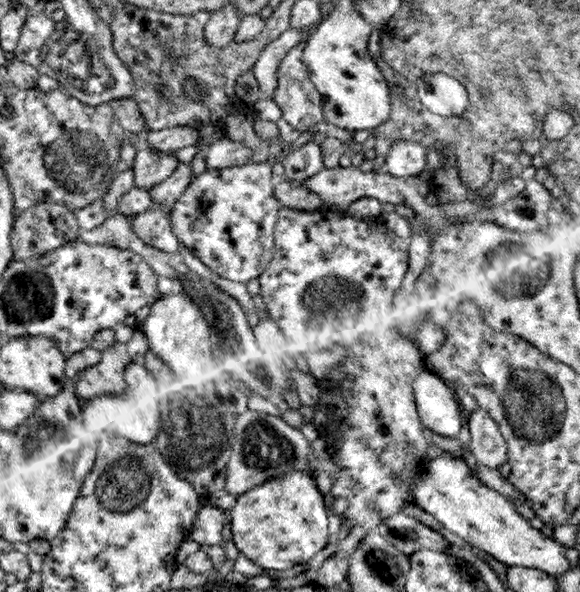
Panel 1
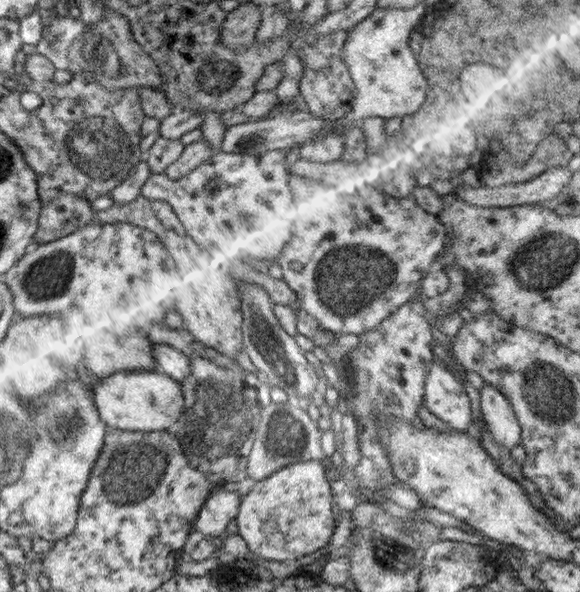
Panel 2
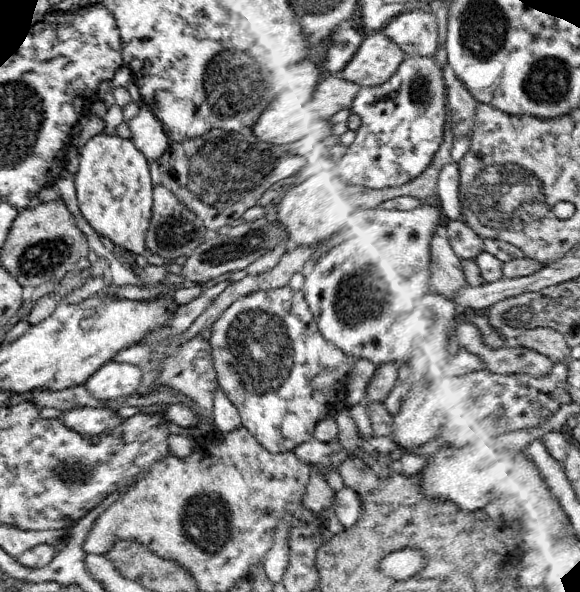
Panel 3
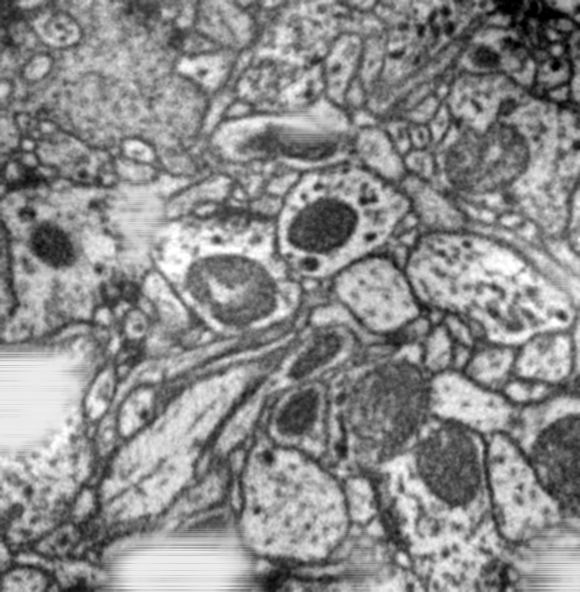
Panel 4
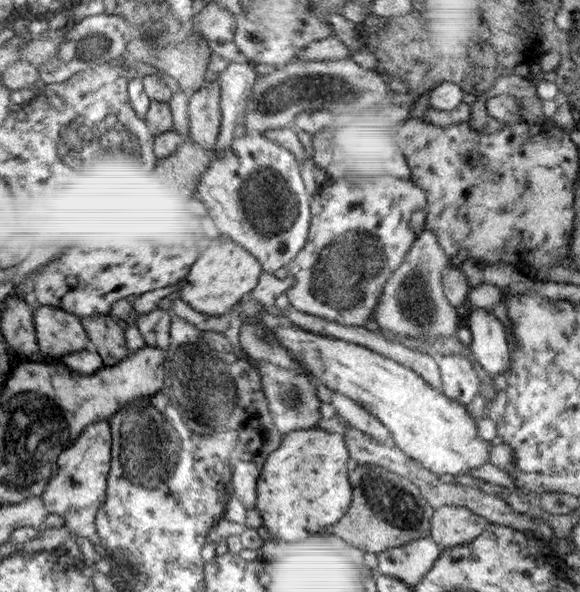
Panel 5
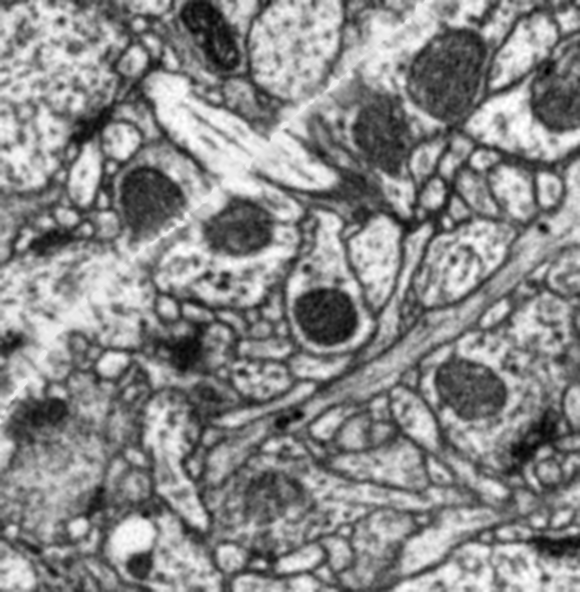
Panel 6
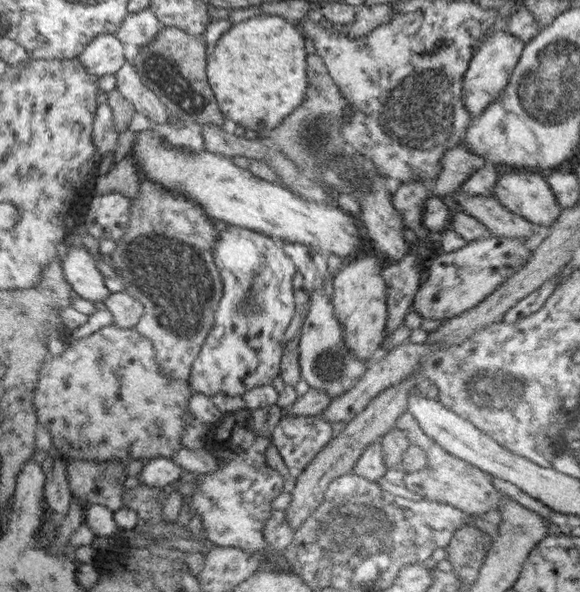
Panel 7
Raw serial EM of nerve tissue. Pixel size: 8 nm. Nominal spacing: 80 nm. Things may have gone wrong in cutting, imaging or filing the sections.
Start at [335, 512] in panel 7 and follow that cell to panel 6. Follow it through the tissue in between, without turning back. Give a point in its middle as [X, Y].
[277, 501]

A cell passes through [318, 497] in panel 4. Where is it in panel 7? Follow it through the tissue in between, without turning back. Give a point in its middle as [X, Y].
[260, 71]

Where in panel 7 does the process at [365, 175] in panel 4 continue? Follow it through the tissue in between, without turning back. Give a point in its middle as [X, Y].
[323, 359]

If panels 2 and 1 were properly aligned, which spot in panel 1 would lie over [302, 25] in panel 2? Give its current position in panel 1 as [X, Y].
[270, 36]

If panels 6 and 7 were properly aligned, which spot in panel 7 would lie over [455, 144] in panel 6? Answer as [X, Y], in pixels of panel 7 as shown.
[449, 170]

